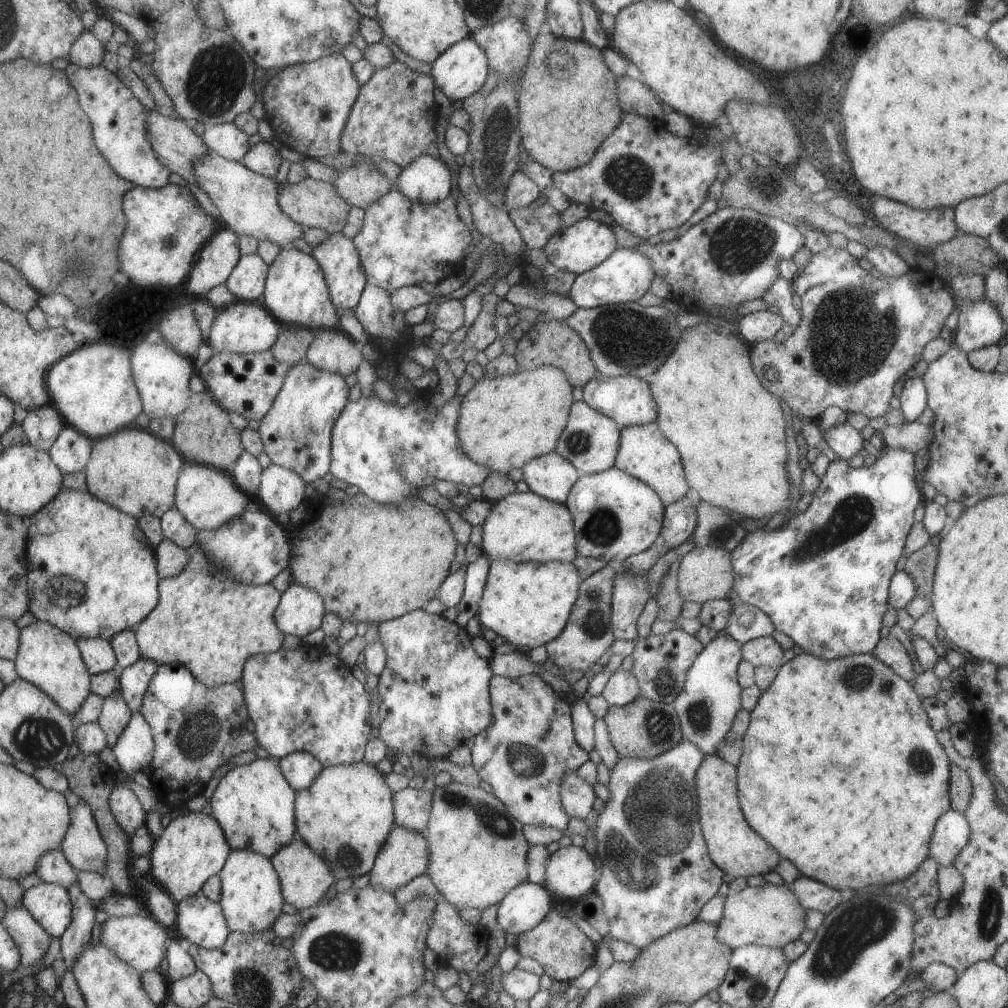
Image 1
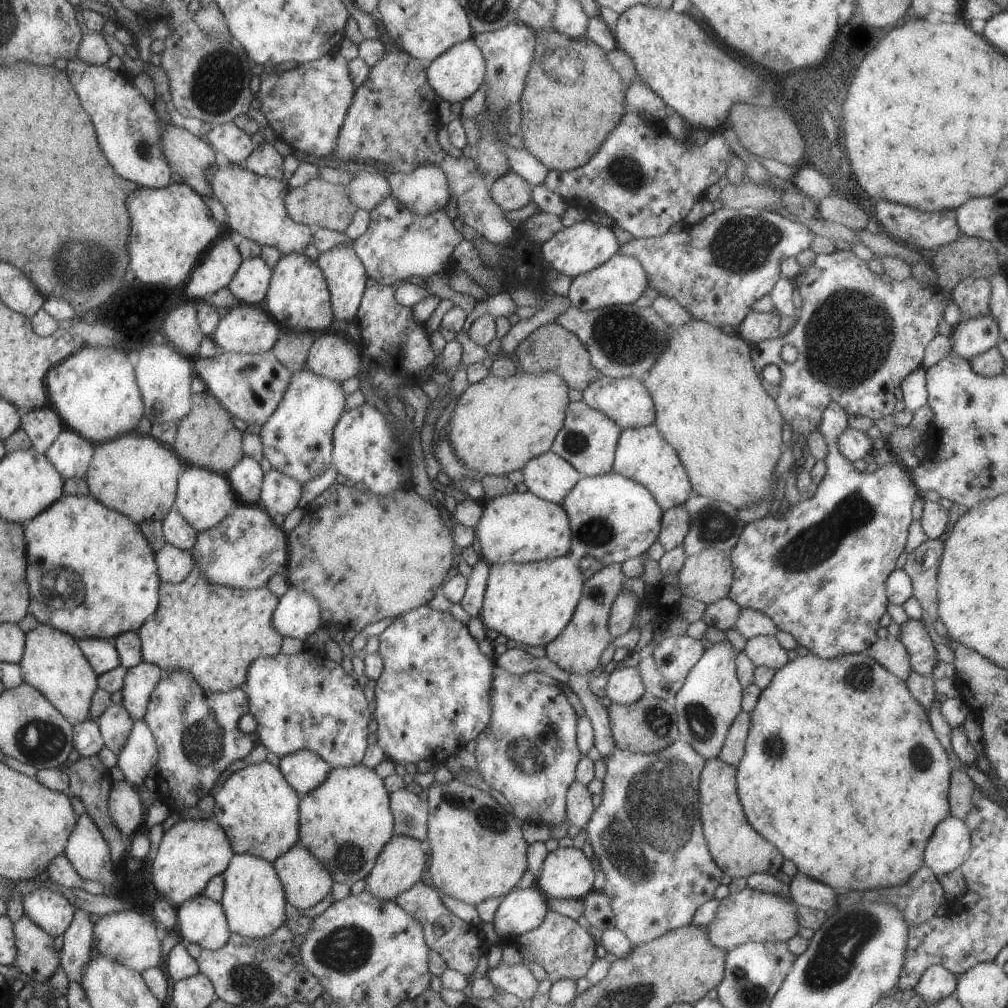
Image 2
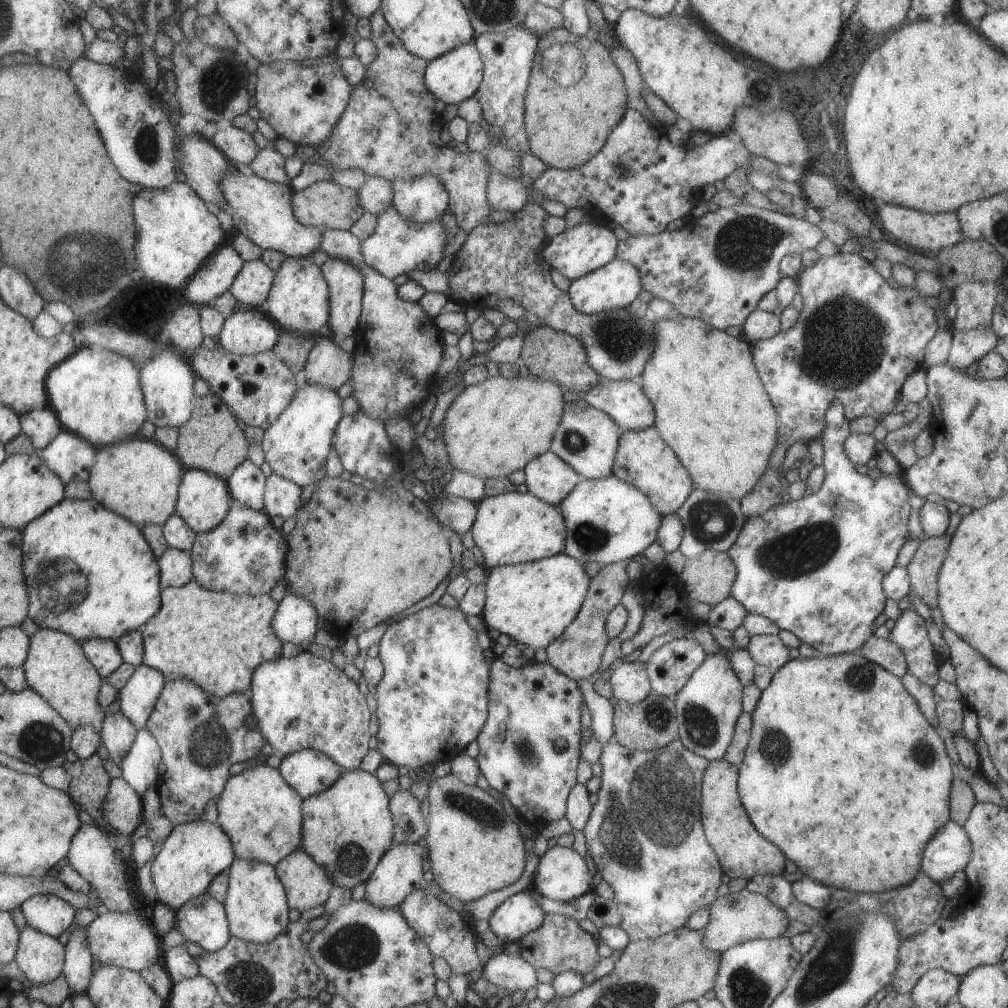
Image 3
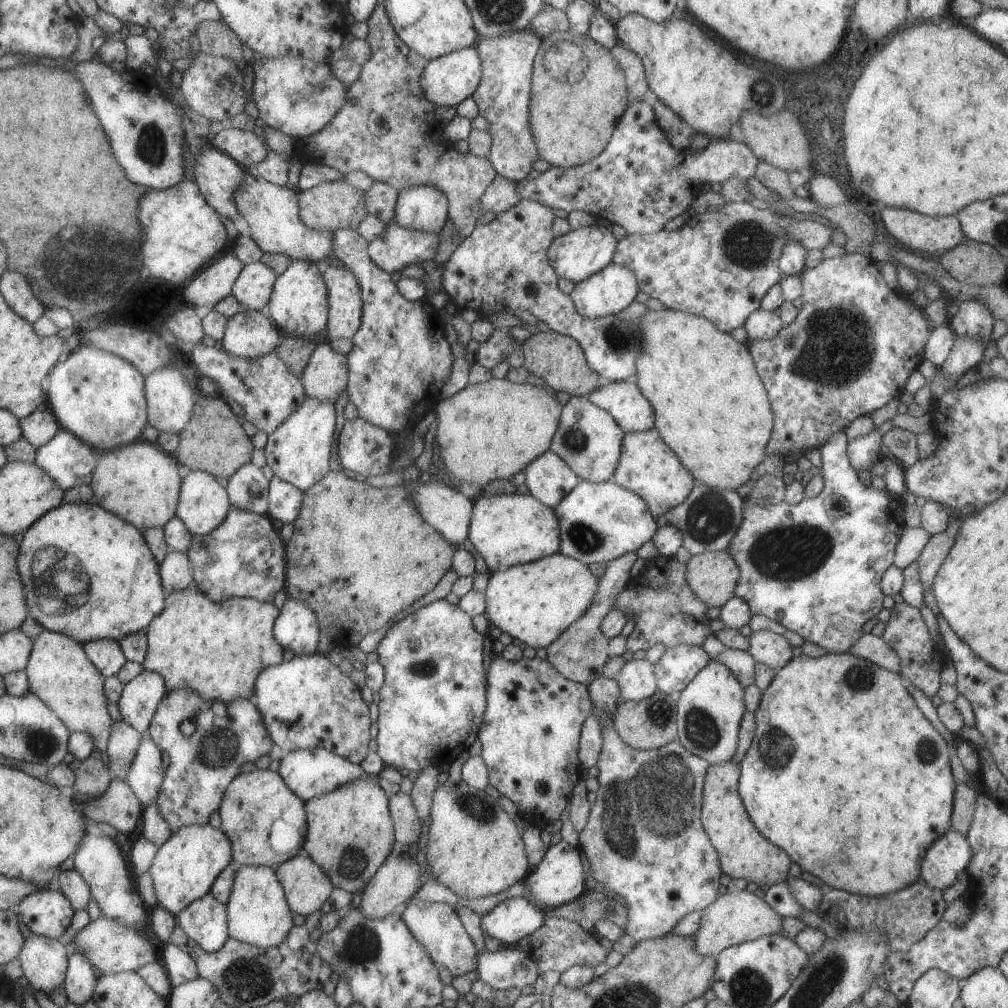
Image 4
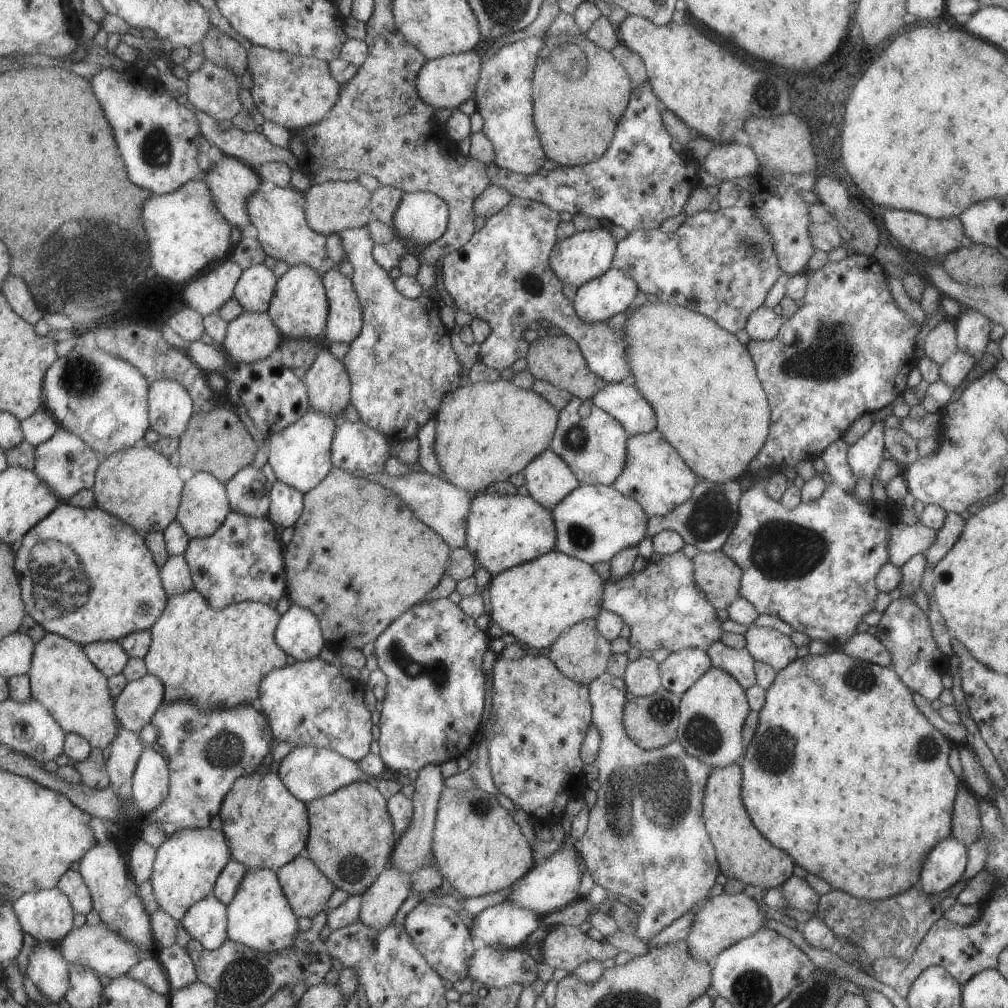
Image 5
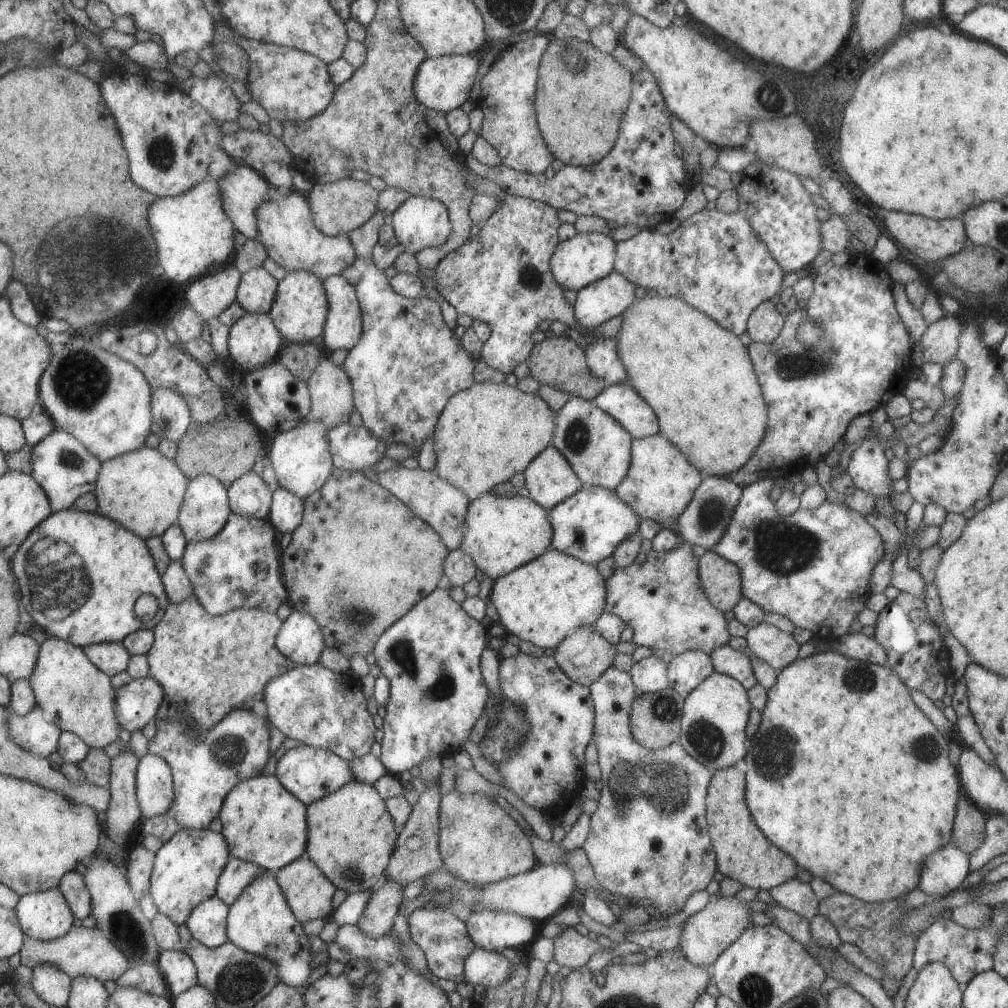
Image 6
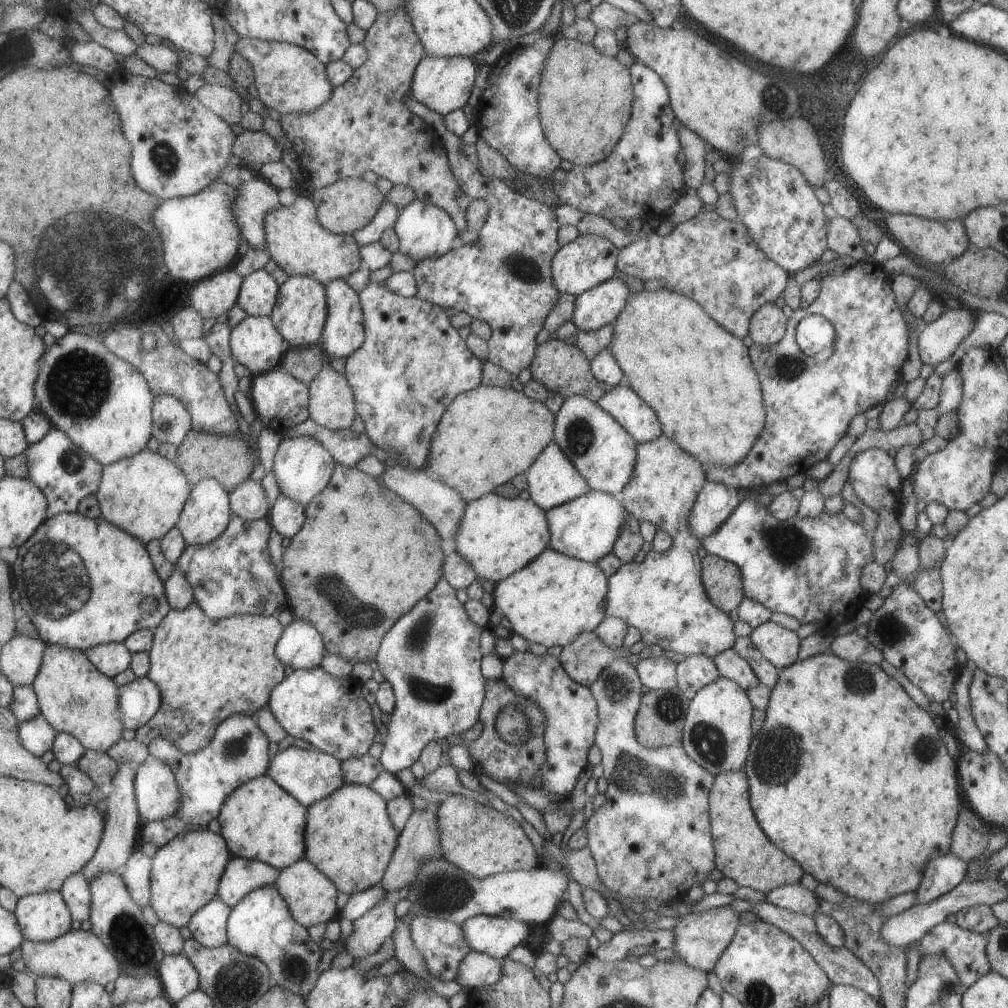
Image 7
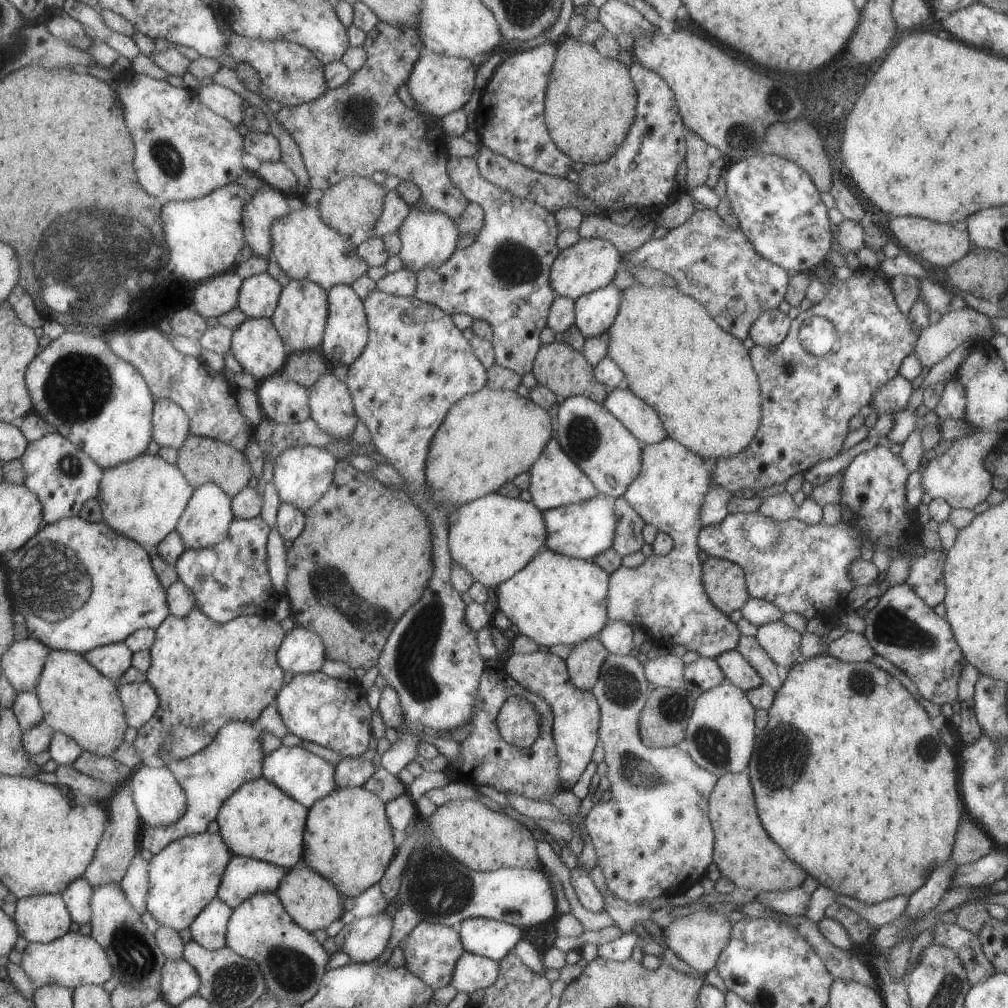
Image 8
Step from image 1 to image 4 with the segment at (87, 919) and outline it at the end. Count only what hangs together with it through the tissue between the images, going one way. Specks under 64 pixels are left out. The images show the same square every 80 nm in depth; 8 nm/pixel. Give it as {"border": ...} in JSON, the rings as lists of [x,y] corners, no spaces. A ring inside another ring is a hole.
{"border":[[[69,951],[67,968],[64,973],[63,987],[67,1002],[80,1007],[87,1001],[92,1001],[97,978],[89,961],[79,951]]]}

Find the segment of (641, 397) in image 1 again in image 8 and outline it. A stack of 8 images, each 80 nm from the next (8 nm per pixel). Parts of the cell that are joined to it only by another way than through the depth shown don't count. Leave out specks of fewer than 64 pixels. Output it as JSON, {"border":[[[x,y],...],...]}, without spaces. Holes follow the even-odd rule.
{"border":[[[626,386],[608,391],[601,404],[643,445],[658,443],[667,438],[655,410]]]}

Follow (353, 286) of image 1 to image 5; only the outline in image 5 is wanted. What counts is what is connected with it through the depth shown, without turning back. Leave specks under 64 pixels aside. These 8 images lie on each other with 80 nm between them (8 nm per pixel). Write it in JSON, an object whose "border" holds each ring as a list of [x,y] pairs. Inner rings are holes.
{"border":[[[329,269],[321,275],[321,280],[328,302],[327,320],[324,326],[324,342],[328,346],[335,344],[335,342],[345,342],[345,344],[350,345],[362,327],[361,305],[353,288],[352,279],[340,274],[336,269]]]}

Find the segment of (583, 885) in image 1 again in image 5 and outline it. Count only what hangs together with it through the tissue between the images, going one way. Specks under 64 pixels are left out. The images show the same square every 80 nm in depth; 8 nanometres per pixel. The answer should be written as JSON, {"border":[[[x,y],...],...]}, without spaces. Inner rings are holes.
{"border":[[[566,834],[565,845],[559,851],[535,863],[527,874],[513,882],[511,892],[506,895],[505,901],[514,903],[522,909],[533,911],[539,918],[576,901],[579,898],[577,888],[582,875],[577,868],[576,854],[576,849],[568,841]]]}

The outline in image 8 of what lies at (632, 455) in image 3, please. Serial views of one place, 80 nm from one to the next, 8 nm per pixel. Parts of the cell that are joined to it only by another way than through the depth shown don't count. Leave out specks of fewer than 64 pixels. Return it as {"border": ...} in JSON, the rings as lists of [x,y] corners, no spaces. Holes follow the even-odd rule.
{"border":[[[669,437],[658,443],[643,445],[641,462],[639,475],[625,489],[622,497],[637,511],[644,523],[651,524],[655,531],[668,534],[672,538],[673,548],[663,556],[651,554],[637,568],[620,566],[613,571],[608,578],[606,615],[611,621],[641,627],[652,642],[668,649],[679,644],[685,646],[686,650],[695,651],[696,656],[715,659],[719,653],[735,649],[740,636],[735,623],[713,606],[702,585],[702,564],[697,557],[700,548],[696,540],[702,527],[699,515],[703,495],[710,487],[709,469],[698,454]]]}

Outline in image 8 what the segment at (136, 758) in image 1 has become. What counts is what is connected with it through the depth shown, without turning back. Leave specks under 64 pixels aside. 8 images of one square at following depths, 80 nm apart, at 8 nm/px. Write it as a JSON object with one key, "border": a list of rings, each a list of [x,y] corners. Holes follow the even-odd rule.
{"border":[[[164,764],[137,766],[127,779],[138,817],[145,826],[162,827],[173,824],[186,811],[186,796],[174,774]]]}

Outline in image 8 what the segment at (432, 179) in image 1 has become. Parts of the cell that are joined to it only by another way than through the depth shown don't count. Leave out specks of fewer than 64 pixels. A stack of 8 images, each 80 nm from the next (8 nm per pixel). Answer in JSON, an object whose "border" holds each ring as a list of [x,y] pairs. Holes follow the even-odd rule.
{"border":[[[410,208],[407,218],[403,219],[397,230],[400,238],[398,257],[407,269],[414,273],[423,267],[441,266],[455,250],[459,238],[456,224],[446,214],[439,211],[416,211]]]}

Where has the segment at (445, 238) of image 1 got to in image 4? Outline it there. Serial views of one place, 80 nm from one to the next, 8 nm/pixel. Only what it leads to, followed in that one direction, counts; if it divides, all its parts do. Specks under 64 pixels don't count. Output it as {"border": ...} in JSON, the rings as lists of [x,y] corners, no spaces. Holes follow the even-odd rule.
{"border":[[[393,219],[386,224],[379,238],[368,243],[367,252],[375,266],[391,274],[399,272],[402,266],[409,263],[433,260],[438,241],[437,235],[400,227]]]}

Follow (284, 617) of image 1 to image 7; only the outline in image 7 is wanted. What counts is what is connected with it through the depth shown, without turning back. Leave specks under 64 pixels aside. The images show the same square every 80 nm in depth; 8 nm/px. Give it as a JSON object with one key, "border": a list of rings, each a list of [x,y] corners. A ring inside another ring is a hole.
{"border":[[[294,617],[277,639],[274,651],[279,662],[293,670],[319,667],[325,652],[319,632],[307,621]]]}

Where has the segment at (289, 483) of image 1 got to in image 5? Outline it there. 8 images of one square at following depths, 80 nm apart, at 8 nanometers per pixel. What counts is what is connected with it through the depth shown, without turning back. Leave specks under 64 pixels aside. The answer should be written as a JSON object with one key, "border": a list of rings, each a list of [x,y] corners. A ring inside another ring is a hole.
{"border":[[[275,481],[269,491],[270,505],[268,506],[268,519],[277,526],[287,528],[297,522],[302,511],[302,496],[298,490]]]}

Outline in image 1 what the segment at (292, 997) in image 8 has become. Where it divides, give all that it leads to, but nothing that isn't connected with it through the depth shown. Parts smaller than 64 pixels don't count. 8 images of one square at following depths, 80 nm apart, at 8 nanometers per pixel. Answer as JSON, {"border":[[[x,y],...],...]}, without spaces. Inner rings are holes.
{"border":[[[231,849],[217,875],[220,878],[221,887],[221,898],[218,903],[227,921],[227,928],[243,934],[270,930],[281,914],[284,903],[278,876],[270,859],[250,850]]]}

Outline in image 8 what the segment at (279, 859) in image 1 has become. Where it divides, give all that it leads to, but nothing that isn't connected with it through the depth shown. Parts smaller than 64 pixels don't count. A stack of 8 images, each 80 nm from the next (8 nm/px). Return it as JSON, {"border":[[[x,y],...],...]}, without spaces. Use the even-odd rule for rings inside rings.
{"border":[[[305,864],[289,868],[286,877],[279,883],[275,895],[288,917],[308,933],[320,928],[325,929],[328,924],[338,920],[344,911],[340,902],[341,895],[335,890],[335,887]]]}

